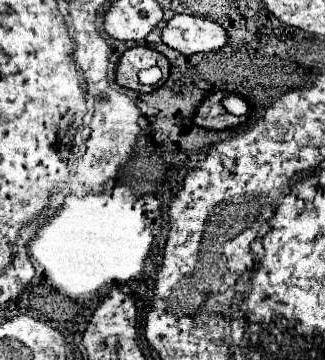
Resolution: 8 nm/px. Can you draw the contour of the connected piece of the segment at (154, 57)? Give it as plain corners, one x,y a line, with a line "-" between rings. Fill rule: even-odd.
134,46
130,50
126,50
118,62
118,70
116,70
116,82
120,86
126,86
126,88
132,88
132,90
138,90
138,92
152,92
156,90
166,78
168,78
168,72
170,72
170,62
164,54
148,48
148,46
-
158,64
164,72
164,78
154,84
154,86
144,86
140,84
138,80
138,72
142,68
150,68

